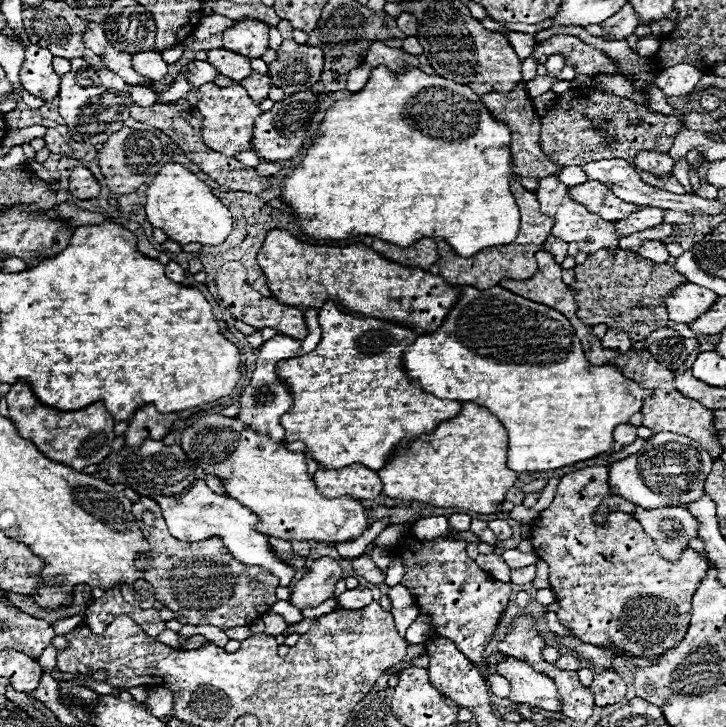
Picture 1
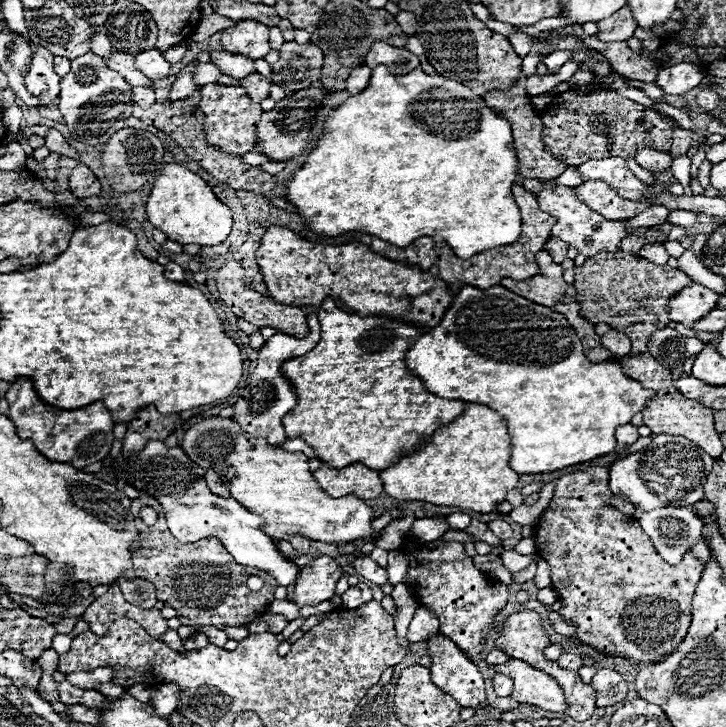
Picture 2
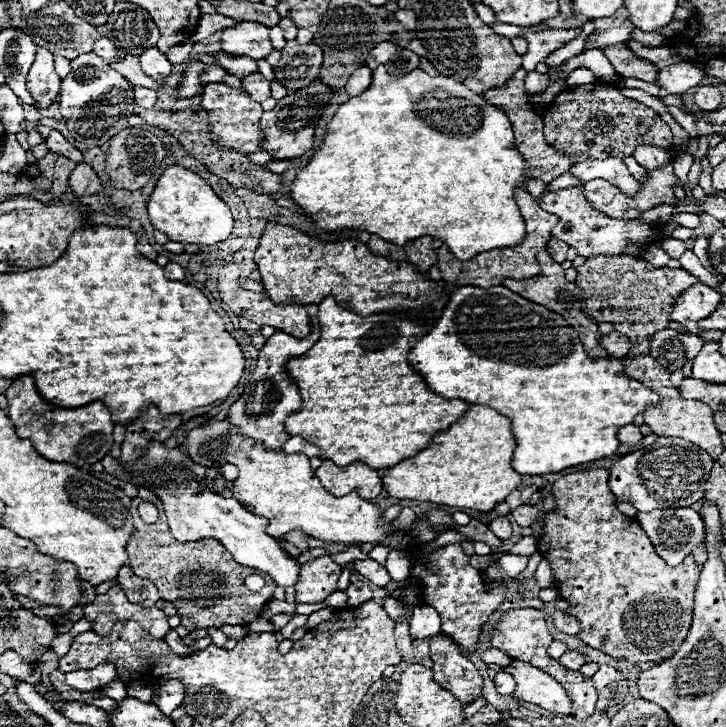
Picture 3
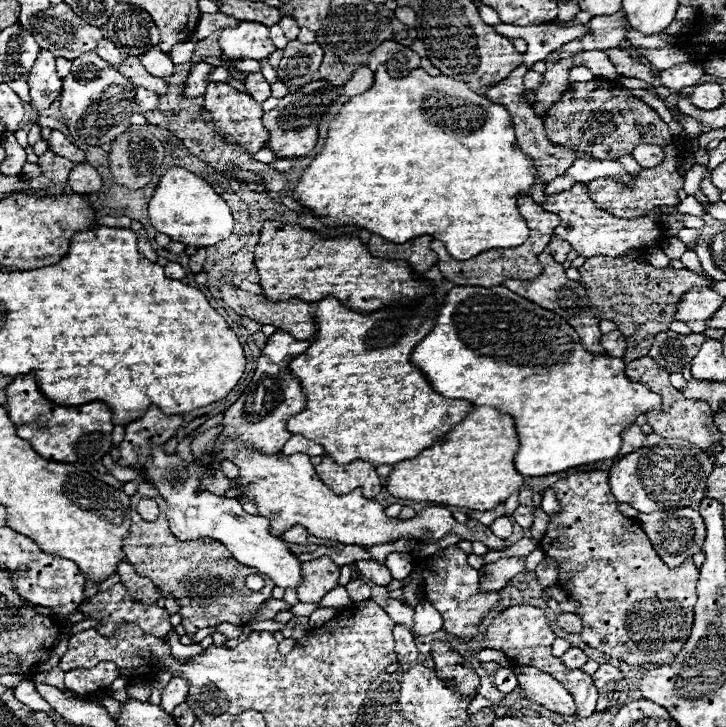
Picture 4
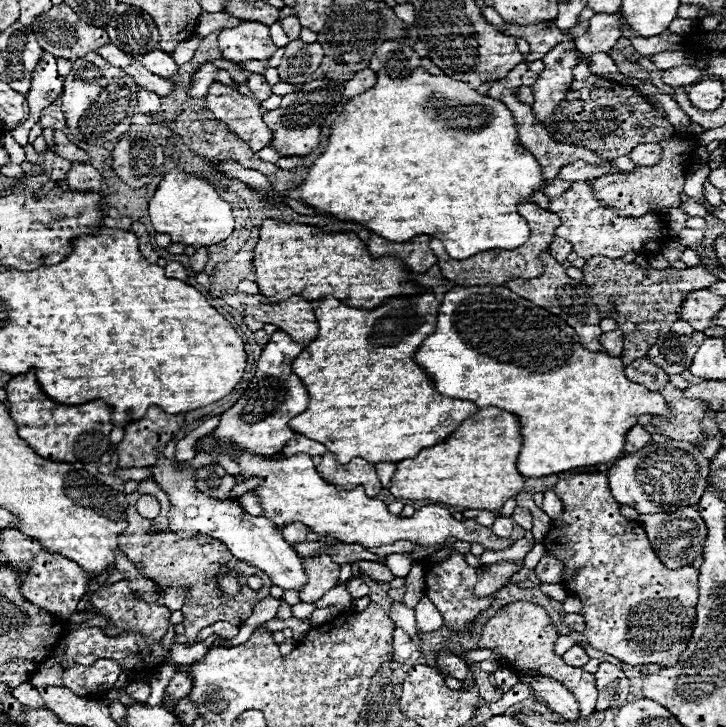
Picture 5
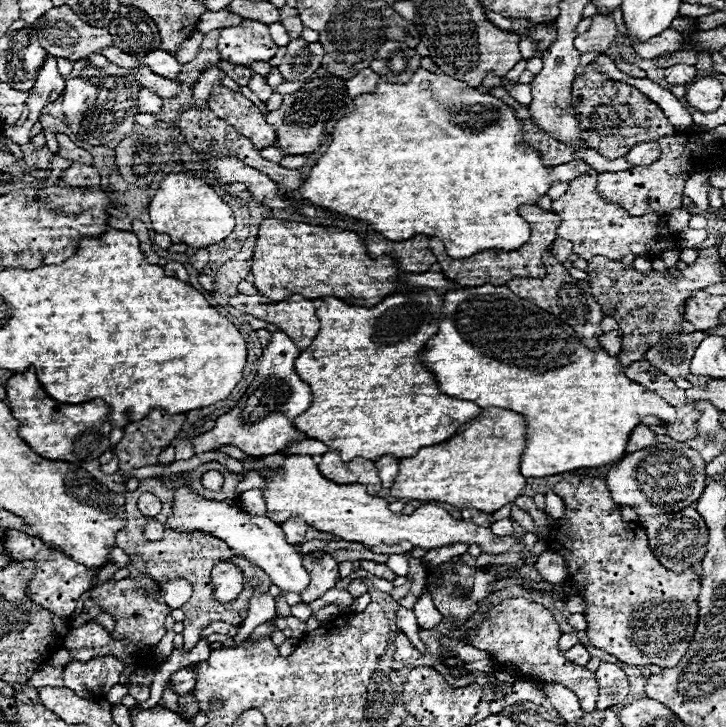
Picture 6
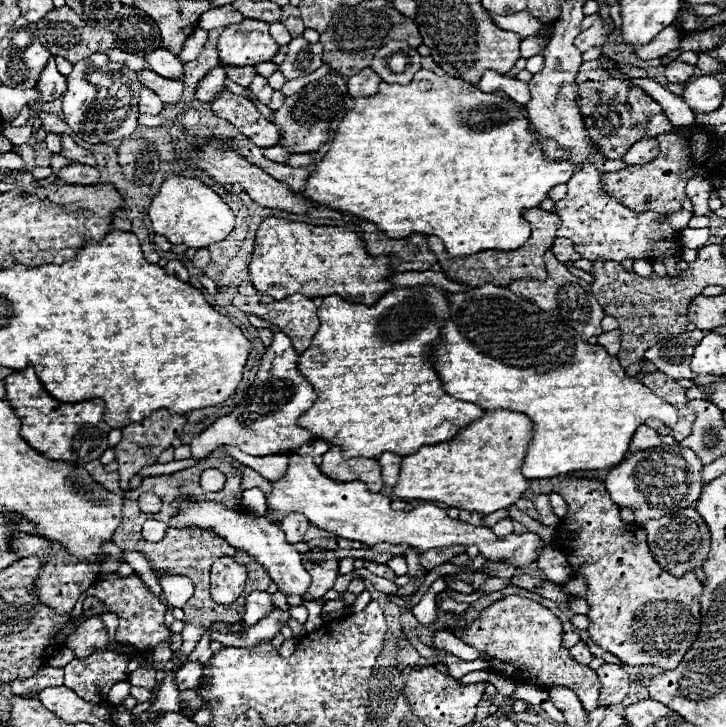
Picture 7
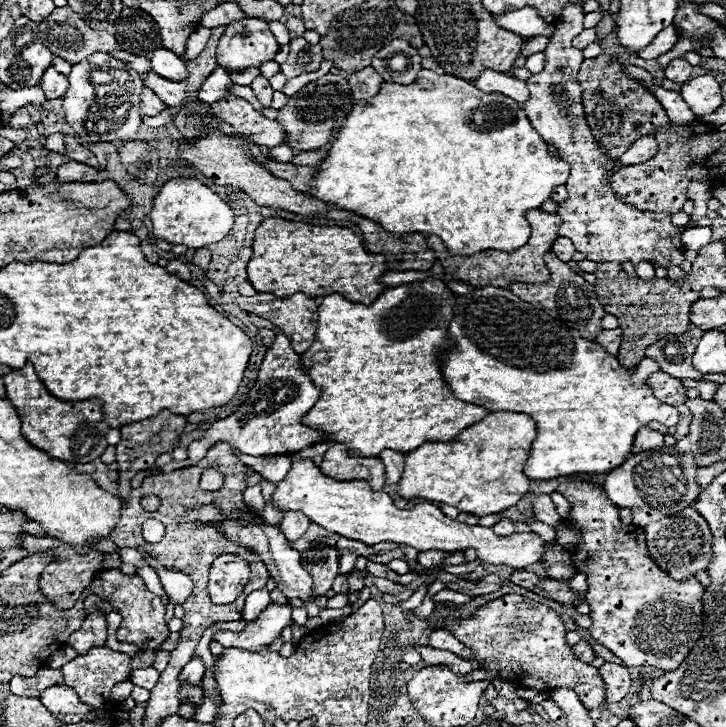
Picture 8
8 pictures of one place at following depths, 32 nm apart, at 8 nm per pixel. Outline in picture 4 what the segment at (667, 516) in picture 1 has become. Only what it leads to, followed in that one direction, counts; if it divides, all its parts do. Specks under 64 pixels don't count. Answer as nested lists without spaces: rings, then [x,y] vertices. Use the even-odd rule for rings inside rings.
[[[690,506],[678,508],[678,510],[668,510],[668,512],[638,514],[638,522],[644,528],[644,532],[648,534],[656,554],[670,568],[680,566],[682,562],[686,562],[688,558],[692,558],[696,552],[702,550],[702,544],[704,544],[704,538],[706,538],[706,526],[704,526],[702,516]]]

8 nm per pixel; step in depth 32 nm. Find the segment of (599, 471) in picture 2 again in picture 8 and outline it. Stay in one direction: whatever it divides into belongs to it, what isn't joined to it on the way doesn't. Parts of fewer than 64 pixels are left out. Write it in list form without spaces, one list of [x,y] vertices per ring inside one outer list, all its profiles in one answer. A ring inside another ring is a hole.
[[[564,482],[558,486],[558,492],[572,504],[572,512],[564,524],[578,526],[582,532],[582,546],[572,552],[572,558],[578,572],[588,574],[586,602],[592,608],[592,638],[612,650],[620,660],[624,660],[626,666],[654,666],[664,672],[678,668],[702,634],[702,594],[706,588],[696,578],[676,582],[662,572],[646,550],[644,530],[634,524],[628,526],[620,522],[618,508],[608,500],[602,486],[590,482]]]

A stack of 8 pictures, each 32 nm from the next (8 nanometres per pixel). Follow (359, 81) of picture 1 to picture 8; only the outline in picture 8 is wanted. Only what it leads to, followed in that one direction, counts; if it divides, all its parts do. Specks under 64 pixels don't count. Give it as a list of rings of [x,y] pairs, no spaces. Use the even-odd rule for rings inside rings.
[[[368,66],[368,68],[360,70],[360,72],[354,72],[354,76],[350,76],[348,82],[352,86],[352,94],[354,94],[356,100],[368,100],[368,98],[378,94],[380,84],[384,80],[372,66]]]

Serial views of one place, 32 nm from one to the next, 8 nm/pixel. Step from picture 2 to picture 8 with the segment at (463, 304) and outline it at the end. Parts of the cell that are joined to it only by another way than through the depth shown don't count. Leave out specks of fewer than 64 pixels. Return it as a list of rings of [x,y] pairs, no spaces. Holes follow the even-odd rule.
[[[484,286],[460,296],[448,332],[456,344],[452,352],[444,356],[442,372],[452,394],[492,412],[522,412],[538,422],[538,438],[532,442],[524,470],[530,480],[554,480],[570,474],[606,474],[630,458],[634,434],[642,426],[648,426],[652,420],[666,426],[678,422],[678,410],[658,402],[646,384],[646,378],[658,372],[658,362],[642,358],[636,370],[628,370],[602,346],[580,338],[578,330],[520,300],[508,288]]]

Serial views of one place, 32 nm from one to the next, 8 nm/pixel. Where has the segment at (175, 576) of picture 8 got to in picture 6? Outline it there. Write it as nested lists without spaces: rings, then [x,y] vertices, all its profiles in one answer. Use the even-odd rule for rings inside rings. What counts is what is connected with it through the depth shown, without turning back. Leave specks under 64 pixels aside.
[[[178,578],[178,580],[170,580],[170,582],[162,582],[160,584],[162,588],[162,596],[164,596],[164,602],[176,610],[176,608],[182,608],[188,598],[192,596],[192,584],[184,578]]]

